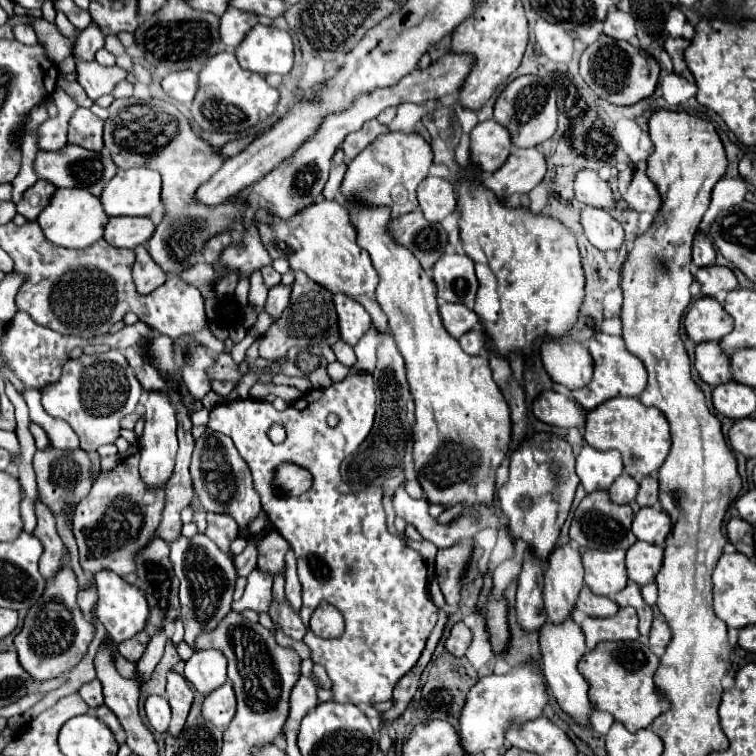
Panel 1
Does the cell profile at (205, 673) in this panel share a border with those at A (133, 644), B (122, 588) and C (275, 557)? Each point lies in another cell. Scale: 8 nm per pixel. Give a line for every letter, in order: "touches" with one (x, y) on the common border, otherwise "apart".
A: apart
B: apart
C: apart

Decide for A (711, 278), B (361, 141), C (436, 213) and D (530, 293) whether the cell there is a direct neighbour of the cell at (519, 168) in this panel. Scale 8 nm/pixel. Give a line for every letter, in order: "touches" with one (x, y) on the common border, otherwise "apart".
A: apart
B: apart
C: apart
D: touches (489, 190)

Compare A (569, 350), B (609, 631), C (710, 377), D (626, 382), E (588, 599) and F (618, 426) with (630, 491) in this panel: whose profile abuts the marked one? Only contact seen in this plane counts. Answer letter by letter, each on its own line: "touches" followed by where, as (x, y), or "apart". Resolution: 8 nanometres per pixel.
A: apart
B: apart
C: apart
D: apart
E: apart
F: touches (630, 475)

